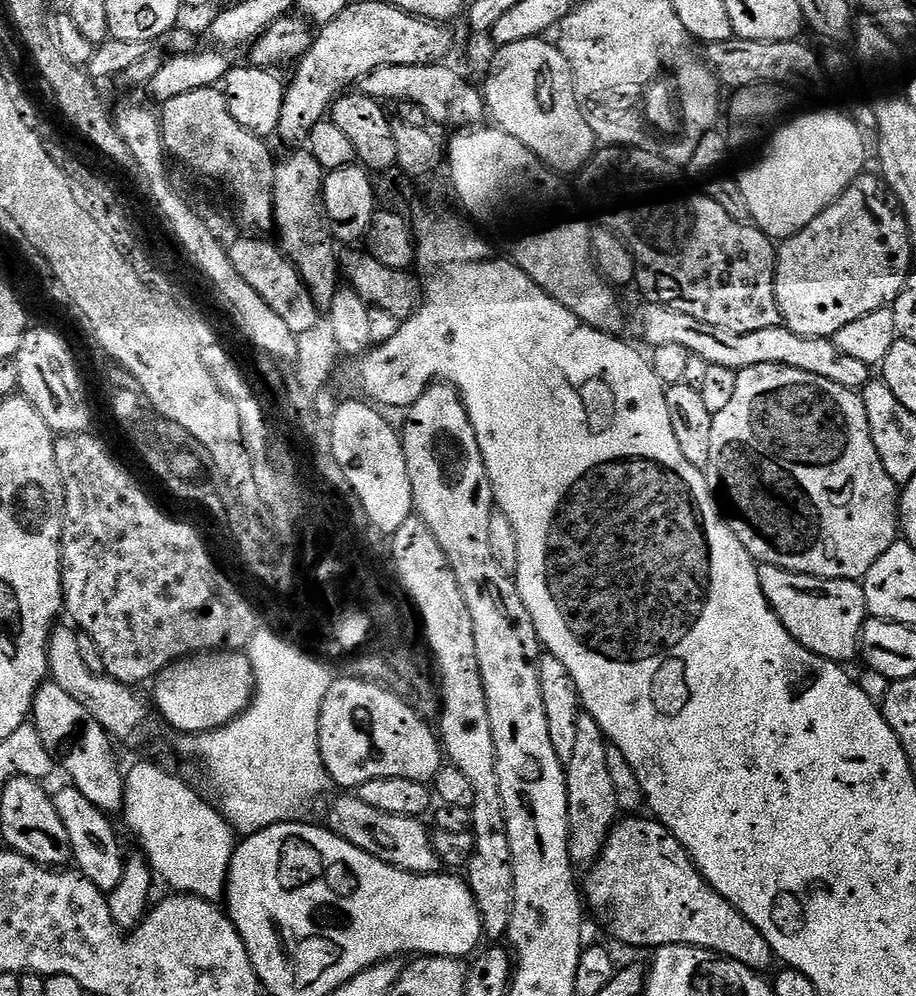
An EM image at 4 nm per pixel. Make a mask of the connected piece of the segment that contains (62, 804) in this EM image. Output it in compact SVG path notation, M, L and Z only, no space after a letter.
M65 786L54 792L52 801L58 810L58 818L62 818L62 826L66 826L66 834L70 838L75 871L81 872L105 894L114 891L118 882L122 882L126 855L124 856L123 850L120 849L115 826L108 821L111 820L109 813L98 810L98 806L94 806L90 798L86 798L86 794L71 786Z

